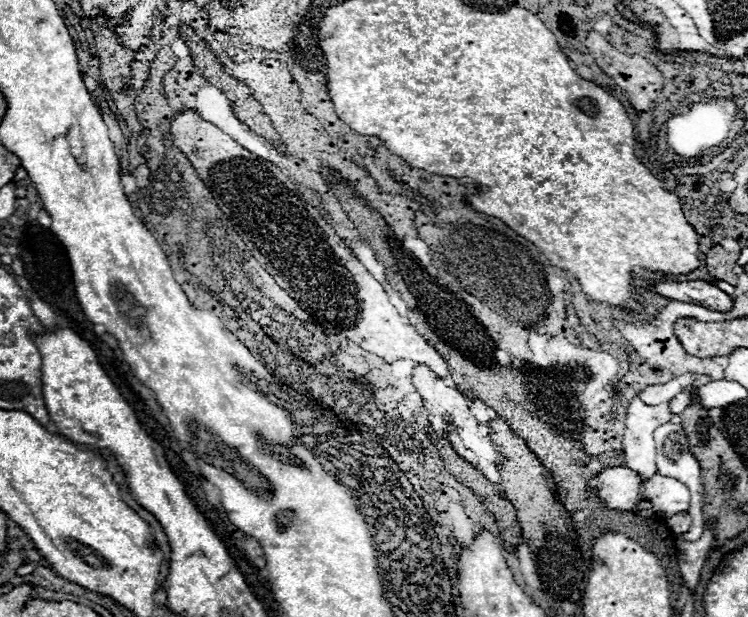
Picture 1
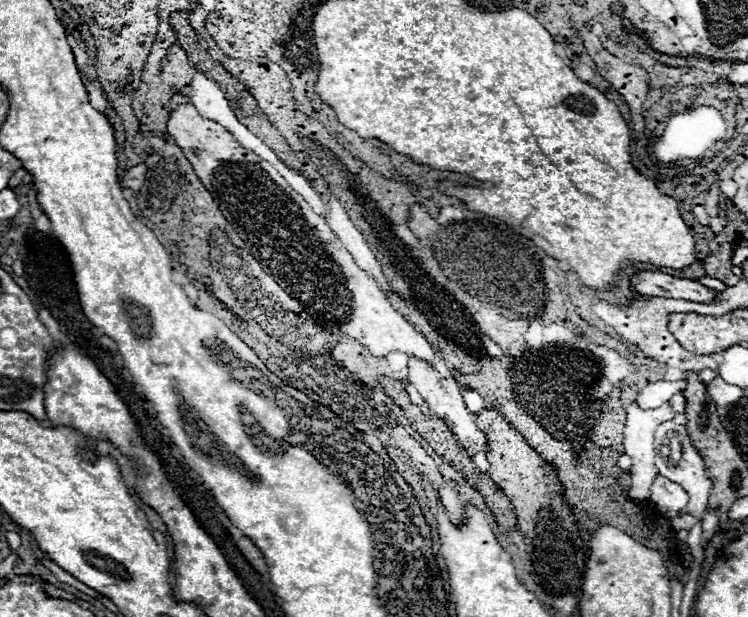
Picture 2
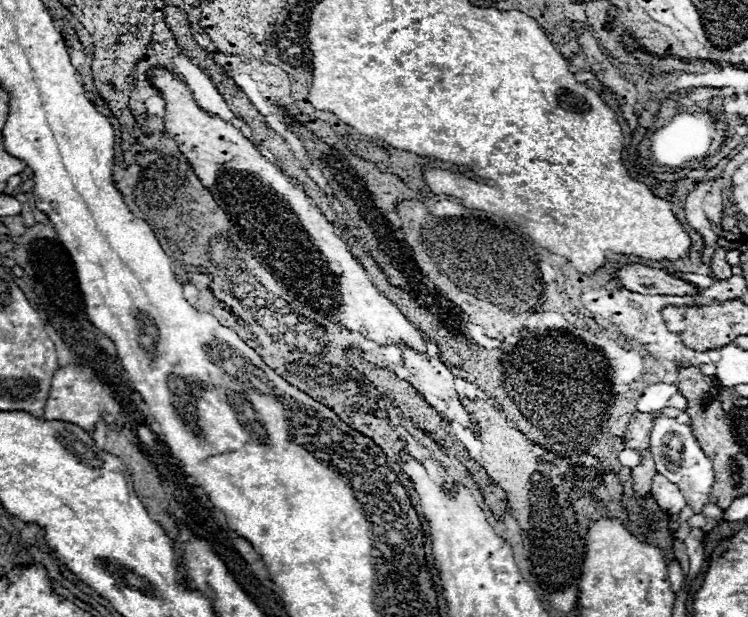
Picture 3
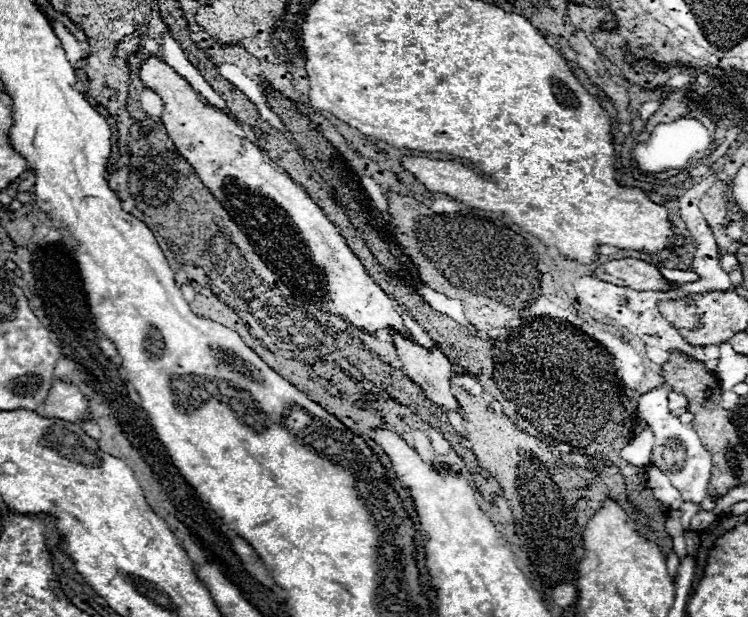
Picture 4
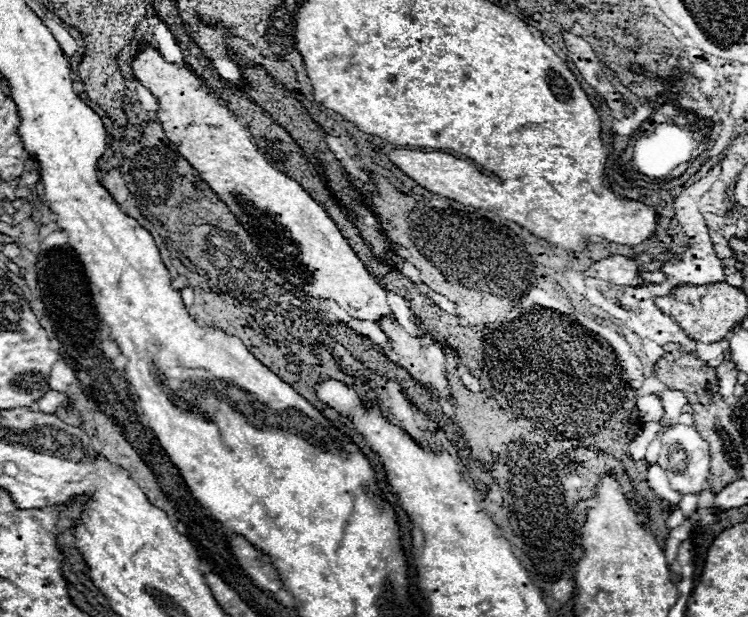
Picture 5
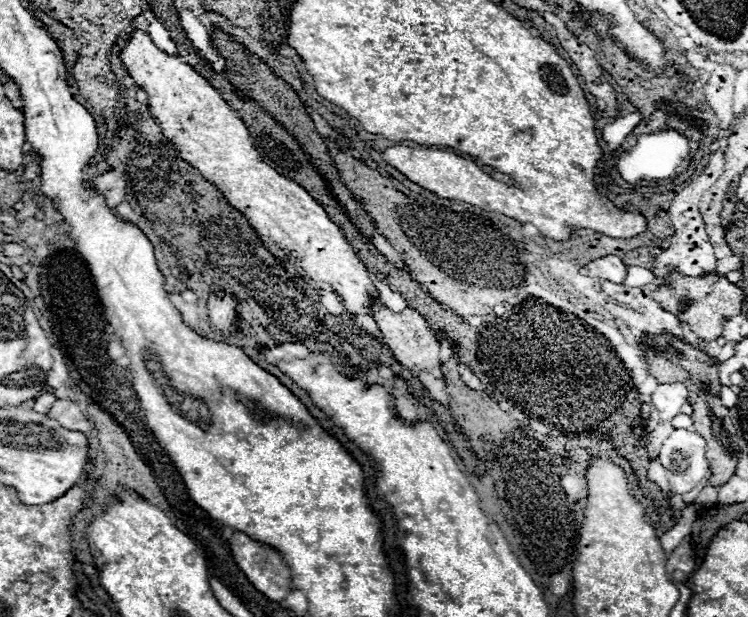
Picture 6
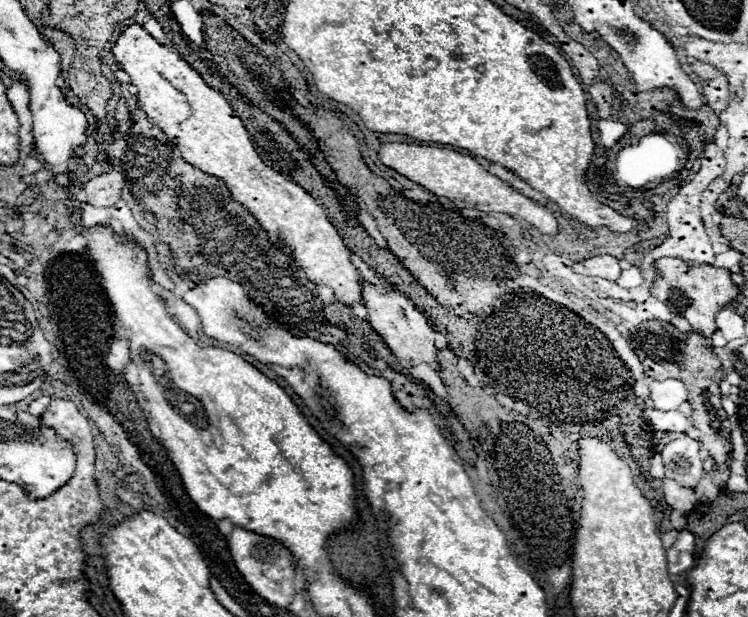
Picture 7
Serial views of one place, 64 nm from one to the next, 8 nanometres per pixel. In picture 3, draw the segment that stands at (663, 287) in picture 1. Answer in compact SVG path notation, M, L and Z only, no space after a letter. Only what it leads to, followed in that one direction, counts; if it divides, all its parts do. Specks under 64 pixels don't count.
M628 264L622 270L618 270L618 278L622 282L622 286L626 290L632 292L658 292L658 294L666 294L666 296L696 296L698 294L698 286L670 276L664 270L658 268L648 268L642 264Z

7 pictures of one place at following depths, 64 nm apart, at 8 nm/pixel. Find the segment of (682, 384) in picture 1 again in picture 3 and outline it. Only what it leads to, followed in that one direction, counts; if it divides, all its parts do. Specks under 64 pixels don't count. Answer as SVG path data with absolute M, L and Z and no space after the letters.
M658 382L658 384L652 384L644 390L644 394L640 396L638 400L638 410L640 412L650 412L650 414L656 414L660 412L662 408L668 406L668 400L672 394L678 392L678 386L676 384L664 384L664 382Z

